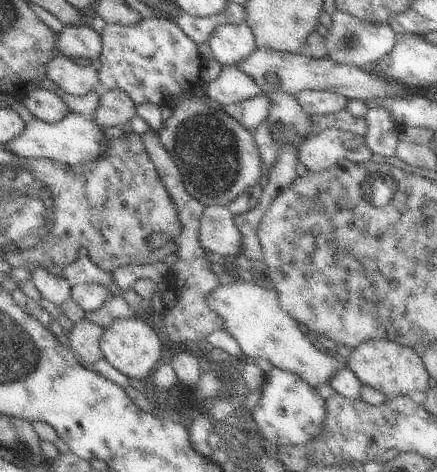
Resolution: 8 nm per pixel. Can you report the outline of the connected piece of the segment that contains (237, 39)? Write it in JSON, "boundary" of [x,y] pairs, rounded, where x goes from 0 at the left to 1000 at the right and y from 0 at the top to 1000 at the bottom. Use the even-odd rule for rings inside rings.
{"boundary":[[[503,47],[487,61],[476,93],[483,121],[508,140],[540,140],[586,102],[581,70],[565,49]]]}

